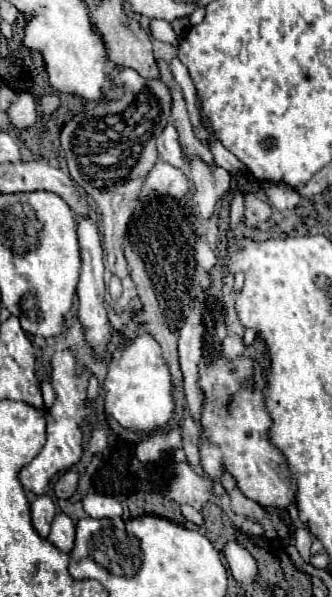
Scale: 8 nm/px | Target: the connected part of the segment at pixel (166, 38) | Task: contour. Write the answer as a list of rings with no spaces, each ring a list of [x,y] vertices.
[[[151,20],[151,36],[161,40],[161,42],[169,42],[173,46],[179,44],[179,36],[171,28],[171,24],[165,20]]]

